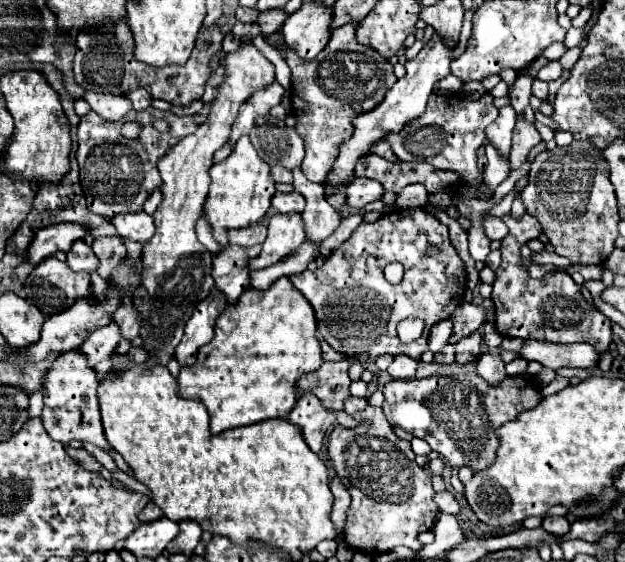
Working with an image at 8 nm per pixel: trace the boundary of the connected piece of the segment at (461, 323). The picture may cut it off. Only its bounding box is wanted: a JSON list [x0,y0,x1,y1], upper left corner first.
[449,298,493,342]

